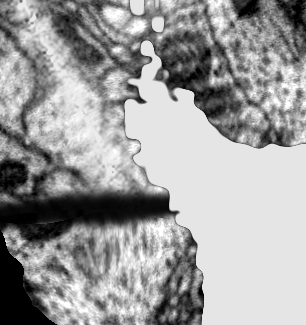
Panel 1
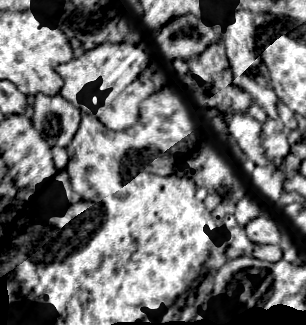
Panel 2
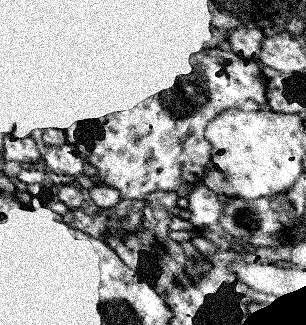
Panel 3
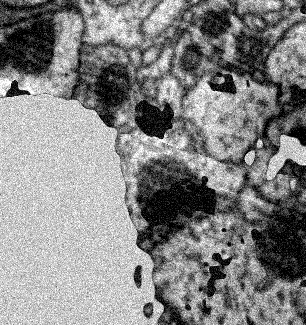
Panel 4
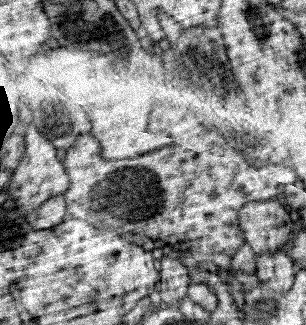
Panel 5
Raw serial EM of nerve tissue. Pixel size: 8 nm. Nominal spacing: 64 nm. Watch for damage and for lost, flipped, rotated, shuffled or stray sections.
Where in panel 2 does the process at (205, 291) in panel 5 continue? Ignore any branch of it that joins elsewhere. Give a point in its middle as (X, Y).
(263, 231)

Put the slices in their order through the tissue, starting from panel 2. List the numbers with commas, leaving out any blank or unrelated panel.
2, 3, 4, 1, 5

